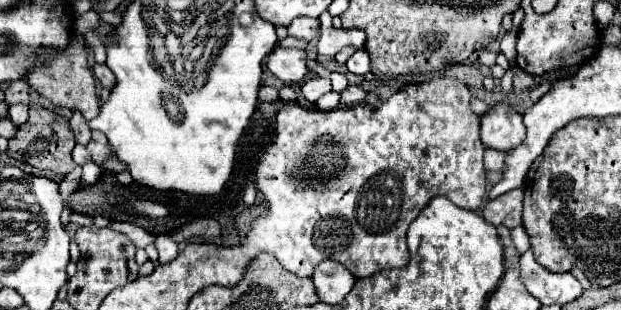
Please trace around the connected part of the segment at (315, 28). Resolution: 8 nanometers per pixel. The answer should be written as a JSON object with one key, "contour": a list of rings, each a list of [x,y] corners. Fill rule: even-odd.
{"contour":[[[295,18],[289,26],[289,36],[295,36],[295,38],[301,38],[301,40],[313,40],[317,34],[319,34],[319,28],[321,28],[321,22],[317,18]]]}

